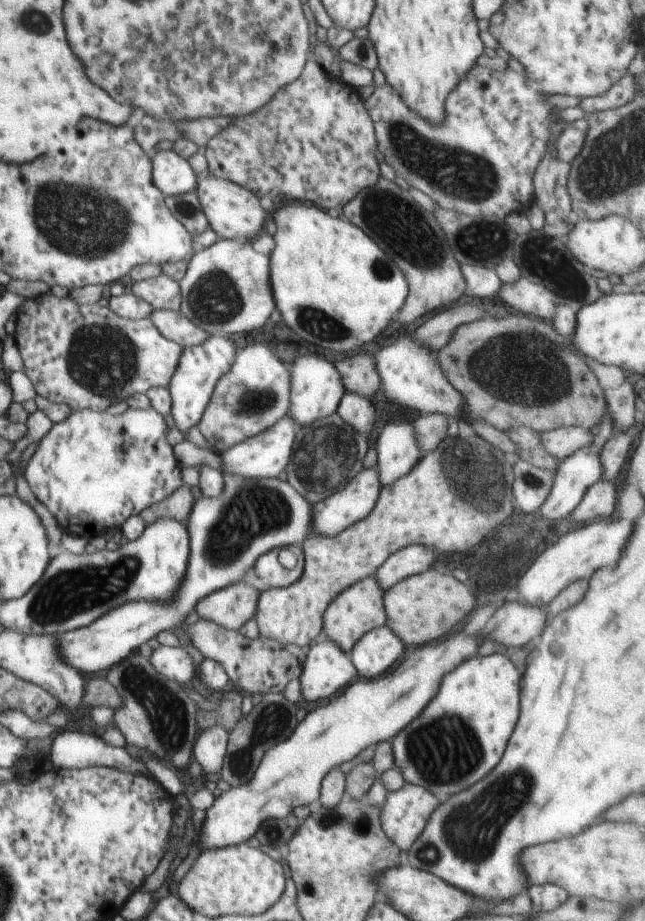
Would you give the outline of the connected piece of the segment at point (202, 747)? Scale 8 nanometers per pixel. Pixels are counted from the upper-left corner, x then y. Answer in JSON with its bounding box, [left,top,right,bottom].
[192,725,229,774]

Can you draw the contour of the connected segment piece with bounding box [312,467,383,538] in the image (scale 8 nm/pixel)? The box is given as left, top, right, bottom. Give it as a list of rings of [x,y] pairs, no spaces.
[[[376,467],[363,468],[360,472],[344,486],[340,492],[332,494],[328,498],[313,506],[313,532],[327,537],[334,537],[351,524],[366,518],[370,511],[376,506],[381,495],[383,484]]]

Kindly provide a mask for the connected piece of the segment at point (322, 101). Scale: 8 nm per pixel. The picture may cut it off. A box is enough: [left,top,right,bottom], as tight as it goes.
[204,58,381,214]

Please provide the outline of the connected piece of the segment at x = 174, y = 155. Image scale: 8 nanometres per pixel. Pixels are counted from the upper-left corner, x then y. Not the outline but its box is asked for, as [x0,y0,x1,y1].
[150,151,198,197]

